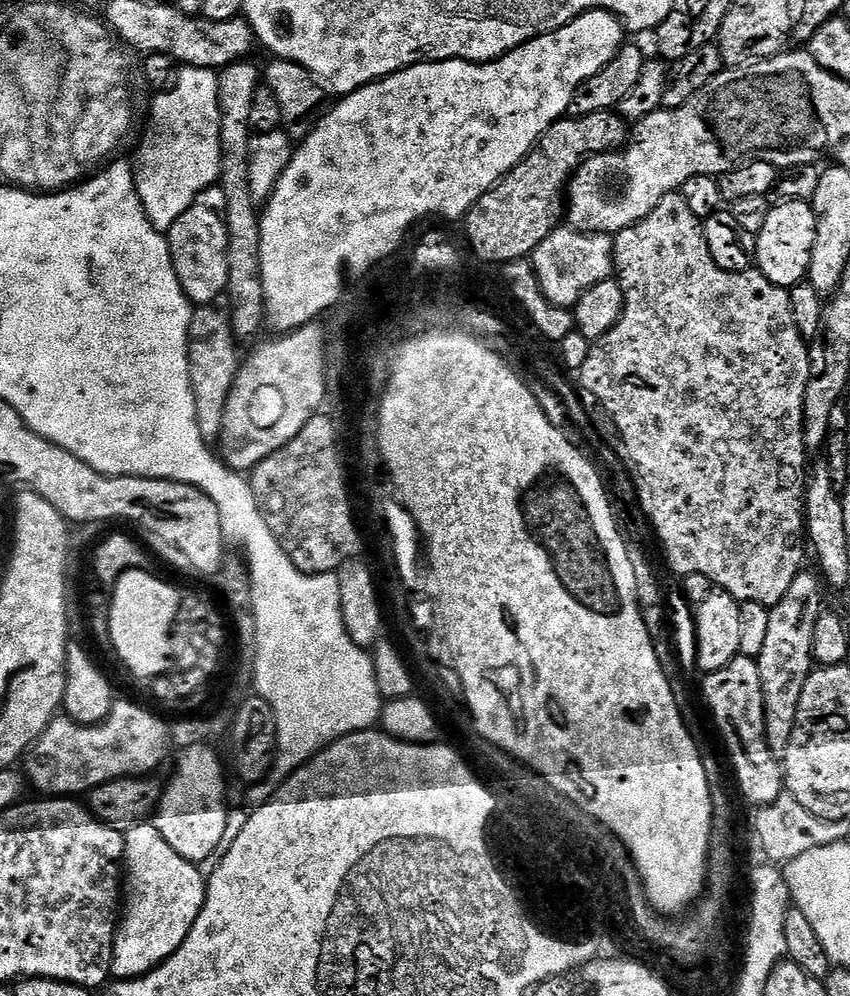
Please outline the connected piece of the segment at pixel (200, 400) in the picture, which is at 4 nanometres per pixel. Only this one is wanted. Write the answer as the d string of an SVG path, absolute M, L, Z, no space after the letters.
M216 306L201 307L193 315L190 337L192 389L196 391L196 406L201 411L201 423L209 429L221 427L224 401L242 368L240 352L236 349L237 333L233 332L229 317L225 313L223 316L218 309Z

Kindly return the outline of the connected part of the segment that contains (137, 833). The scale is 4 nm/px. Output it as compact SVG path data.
M141 822L133 824L124 832L124 859L126 861L126 872L132 875L132 901L128 904L128 909L122 912L122 934L117 935L116 946L112 950L112 976L116 980L135 980L137 976L145 976L147 972L153 972L158 965L163 964L165 960L171 958L175 952L184 945L186 938L190 934L190 930L194 926L194 922L200 917L201 910L204 909L204 900L208 896L208 885L206 883L205 873L200 873L201 869L192 861L182 858L182 854L178 854L178 850L174 850L174 846L170 842L166 842L166 838L157 830L155 823Z

